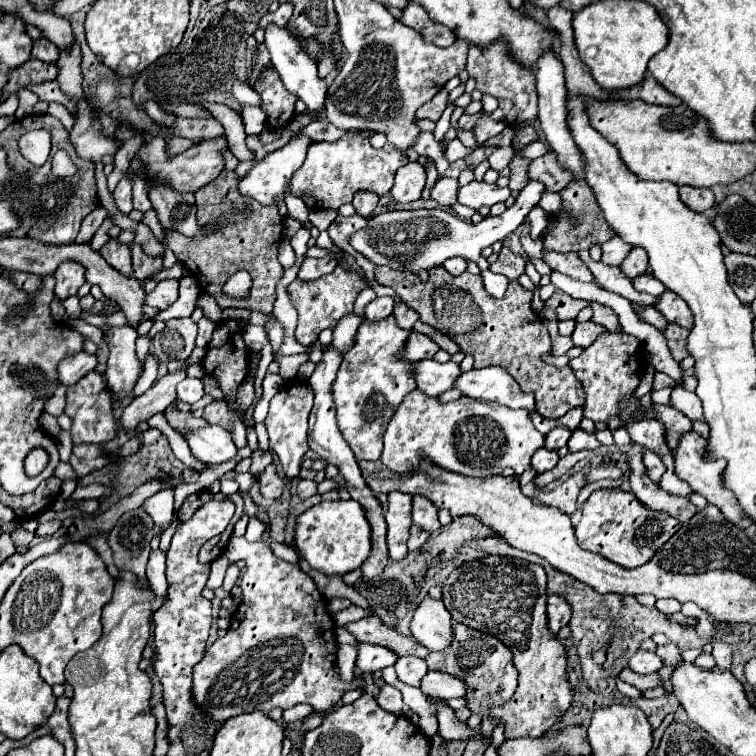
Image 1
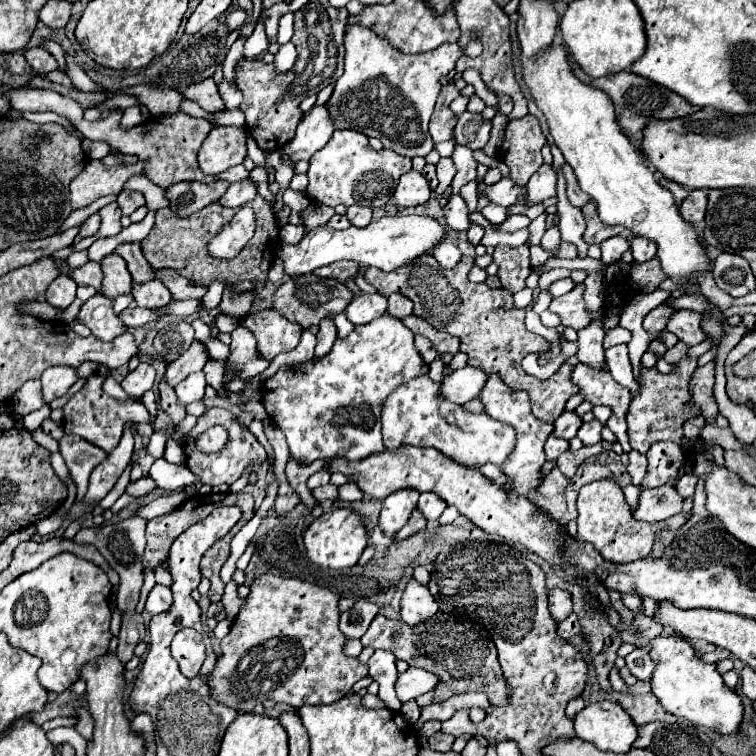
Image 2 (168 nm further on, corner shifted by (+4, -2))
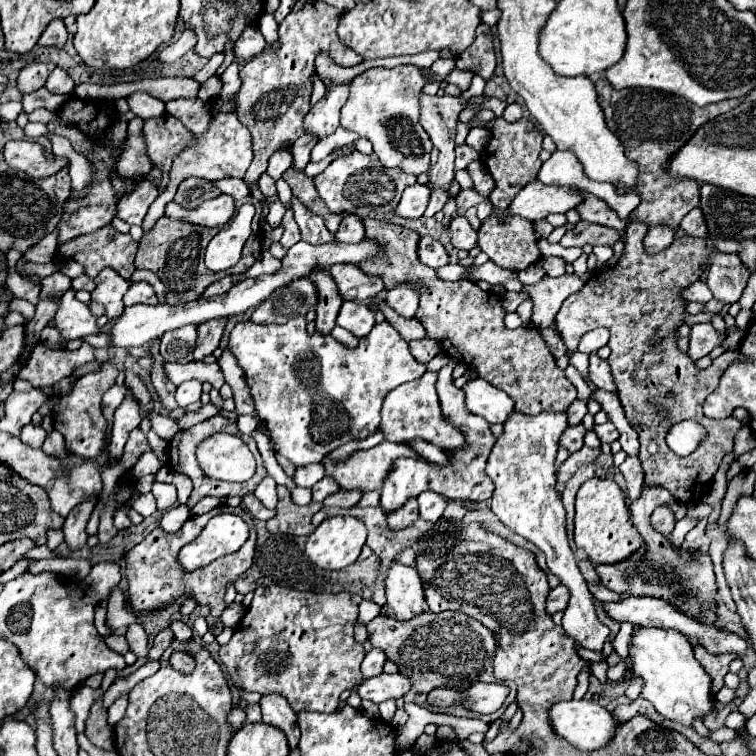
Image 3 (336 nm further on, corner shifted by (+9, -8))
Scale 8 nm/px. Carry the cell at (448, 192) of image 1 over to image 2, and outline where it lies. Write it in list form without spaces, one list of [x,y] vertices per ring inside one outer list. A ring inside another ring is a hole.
[[[453,194],[445,208],[445,220],[447,220],[447,226],[453,228],[453,230],[467,230],[469,228],[469,208],[465,204],[465,200],[459,196],[459,194]]]

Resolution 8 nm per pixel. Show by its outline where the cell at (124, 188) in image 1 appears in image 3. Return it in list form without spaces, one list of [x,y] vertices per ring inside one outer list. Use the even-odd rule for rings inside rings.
[[[144,180],[136,186],[136,190],[130,196],[124,196],[118,202],[118,218],[122,218],[128,224],[140,226],[150,204],[156,200],[158,190],[150,184],[150,180]]]

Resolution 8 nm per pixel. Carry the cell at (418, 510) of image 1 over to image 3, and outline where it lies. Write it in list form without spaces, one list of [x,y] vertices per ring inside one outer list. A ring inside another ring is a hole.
[[[422,492],[418,496],[418,504],[420,504],[420,516],[428,522],[438,522],[444,514],[444,508],[448,504],[448,500],[436,492]]]

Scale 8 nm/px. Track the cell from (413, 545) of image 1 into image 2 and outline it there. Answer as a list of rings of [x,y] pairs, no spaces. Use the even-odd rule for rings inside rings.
[[[415,510],[413,514],[411,514],[411,518],[409,518],[409,522],[399,530],[399,534],[395,536],[395,540],[407,540],[409,536],[413,536],[413,534],[417,534],[417,532],[423,532],[427,528],[427,522],[423,520],[423,516],[419,516],[419,512]]]

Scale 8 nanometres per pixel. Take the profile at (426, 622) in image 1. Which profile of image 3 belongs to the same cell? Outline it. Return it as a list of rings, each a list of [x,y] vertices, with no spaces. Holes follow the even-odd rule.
[[[394,560],[384,578],[384,588],[394,618],[408,620],[410,616],[426,610],[422,580],[414,566],[404,566]]]

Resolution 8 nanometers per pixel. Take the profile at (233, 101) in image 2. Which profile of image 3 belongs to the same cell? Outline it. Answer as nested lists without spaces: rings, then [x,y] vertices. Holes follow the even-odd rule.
[[[212,76],[212,78],[210,78],[210,80],[206,80],[204,84],[200,84],[198,98],[200,98],[202,102],[210,104],[210,102],[214,102],[214,100],[218,98],[220,90],[222,90],[222,80],[220,80],[220,76]]]

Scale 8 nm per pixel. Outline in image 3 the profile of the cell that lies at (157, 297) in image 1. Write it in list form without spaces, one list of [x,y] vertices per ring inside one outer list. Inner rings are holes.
[[[132,282],[126,296],[124,296],[124,304],[126,306],[134,306],[134,304],[158,304],[156,292],[148,282]]]

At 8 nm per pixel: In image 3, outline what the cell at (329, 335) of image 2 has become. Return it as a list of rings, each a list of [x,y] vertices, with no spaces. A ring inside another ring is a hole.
[[[318,268],[310,272],[310,280],[316,286],[318,292],[318,304],[316,304],[316,330],[322,334],[330,334],[330,330],[336,326],[336,316],[342,306],[342,296],[334,284],[334,278],[326,268]]]

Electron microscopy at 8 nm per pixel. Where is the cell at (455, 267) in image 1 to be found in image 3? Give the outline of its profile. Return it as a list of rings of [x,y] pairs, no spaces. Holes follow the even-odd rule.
[[[422,236],[416,252],[418,252],[418,260],[434,270],[448,264],[448,254],[446,254],[444,246],[438,240],[434,240],[432,236]]]

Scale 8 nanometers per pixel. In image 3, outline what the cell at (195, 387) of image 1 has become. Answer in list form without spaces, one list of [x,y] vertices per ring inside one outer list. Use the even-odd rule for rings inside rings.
[[[190,380],[190,382],[184,382],[184,384],[178,386],[178,390],[176,390],[176,402],[178,402],[178,406],[186,408],[188,404],[198,402],[200,394],[202,394],[202,382]]]

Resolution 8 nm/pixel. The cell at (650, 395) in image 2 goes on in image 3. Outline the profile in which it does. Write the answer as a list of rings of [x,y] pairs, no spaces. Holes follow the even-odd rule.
[[[630,222],[628,224],[626,250],[624,250],[622,258],[618,260],[618,264],[612,270],[602,270],[602,272],[594,274],[584,284],[584,288],[580,292],[568,296],[562,302],[562,308],[556,316],[556,324],[558,324],[558,334],[562,336],[566,348],[572,352],[577,351],[581,337],[590,330],[600,328],[600,326],[610,330],[608,346],[612,348],[612,354],[608,358],[608,364],[612,366],[612,374],[614,374],[614,380],[618,386],[618,396],[620,396],[621,405],[624,406],[626,418],[628,418],[630,426],[640,436],[638,458],[640,458],[642,468],[644,468],[646,486],[666,488],[678,502],[690,504],[690,502],[698,502],[702,498],[704,490],[708,488],[706,484],[716,474],[722,458],[732,452],[734,436],[742,426],[740,420],[736,420],[736,418],[726,418],[726,420],[706,418],[702,412],[702,404],[704,404],[706,396],[718,388],[718,380],[724,374],[724,370],[734,362],[742,362],[744,354],[740,354],[738,348],[728,350],[724,356],[716,358],[708,370],[698,370],[696,364],[690,360],[690,356],[678,350],[676,332],[684,324],[684,316],[686,316],[686,300],[682,298],[682,290],[692,286],[696,280],[700,280],[704,264],[714,254],[714,248],[708,246],[706,240],[702,240],[702,238],[680,236],[666,250],[662,250],[658,254],[646,254],[644,246],[642,246],[646,232],[648,232],[648,226],[644,222]],[[682,420],[696,420],[696,422],[704,424],[708,430],[706,442],[696,452],[692,452],[688,458],[680,458],[666,444],[668,430],[676,422],[682,422]]]

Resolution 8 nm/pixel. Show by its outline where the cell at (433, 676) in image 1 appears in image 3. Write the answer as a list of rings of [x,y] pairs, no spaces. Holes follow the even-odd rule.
[[[378,674],[360,684],[360,698],[370,702],[384,702],[388,698],[400,698],[410,690],[410,682],[402,674]]]

